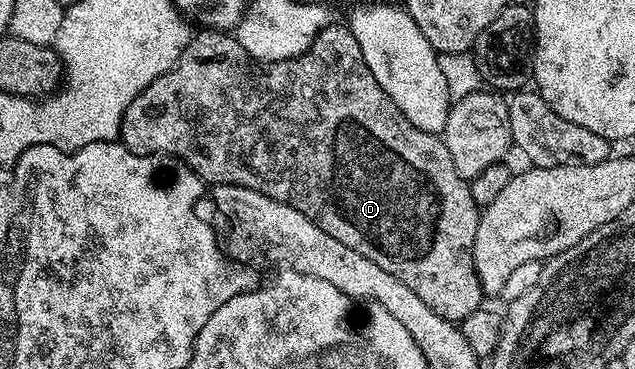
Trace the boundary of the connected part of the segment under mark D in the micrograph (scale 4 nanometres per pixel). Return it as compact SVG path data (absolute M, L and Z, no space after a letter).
M346 24L327 25L302 55L284 61L254 61L234 36L223 31L196 32L185 51L181 51L175 66L165 75L153 79L153 83L149 83L149 87L145 87L145 91L141 91L141 95L129 103L121 119L118 140L134 153L175 157L188 165L204 183L212 186L243 185L246 189L261 191L261 195L269 195L269 199L277 199L301 211L309 220L317 223L325 235L341 239L345 247L353 247L353 251L365 255L365 259L373 259L377 267L389 271L393 279L401 279L401 283L405 283L413 295L418 295L428 307L433 307L433 311L445 319L460 323L484 304L485 294L473 267L473 239L477 235L481 206L473 199L468 178L457 175L457 167L453 167L453 155L449 155L449 147L445 147L442 136L413 127L413 123L401 115L397 103L385 95L381 83L373 79L373 71L369 71L361 55L361 47Z

